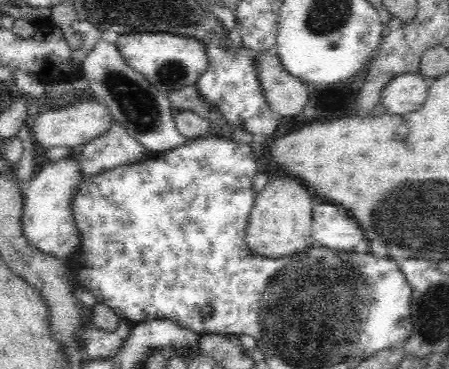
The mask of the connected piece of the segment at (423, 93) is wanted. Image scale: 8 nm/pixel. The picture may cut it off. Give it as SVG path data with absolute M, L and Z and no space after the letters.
M401 74L393 78L381 94L381 106L387 114L407 114L421 110L429 92L429 84L419 74Z

